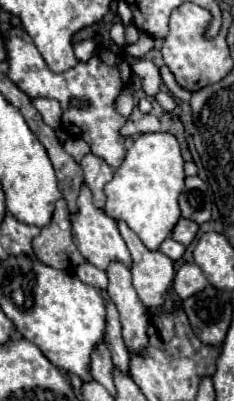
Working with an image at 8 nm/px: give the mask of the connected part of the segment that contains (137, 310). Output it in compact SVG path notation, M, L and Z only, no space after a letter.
M112 262L106 274L110 280L106 292L120 312L124 344L132 354L144 356L144 348L148 346L148 312L132 286L130 270L120 262Z

